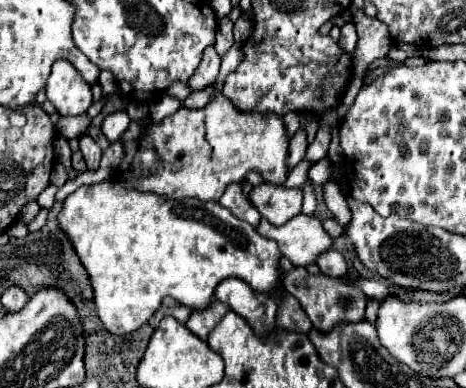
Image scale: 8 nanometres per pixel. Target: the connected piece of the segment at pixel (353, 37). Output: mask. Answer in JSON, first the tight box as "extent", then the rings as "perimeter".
{"extent":[339,22,357,52],"perimeter":[[[347,22],[345,26],[341,26],[339,46],[341,46],[345,52],[353,52],[353,50],[355,50],[355,44],[357,44],[357,32],[355,32],[355,26],[353,26],[351,22]]]}

